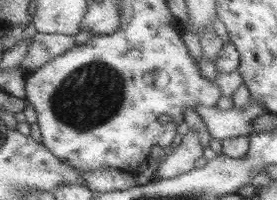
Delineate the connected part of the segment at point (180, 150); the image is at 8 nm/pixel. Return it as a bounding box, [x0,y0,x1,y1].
[156,130,204,178]

